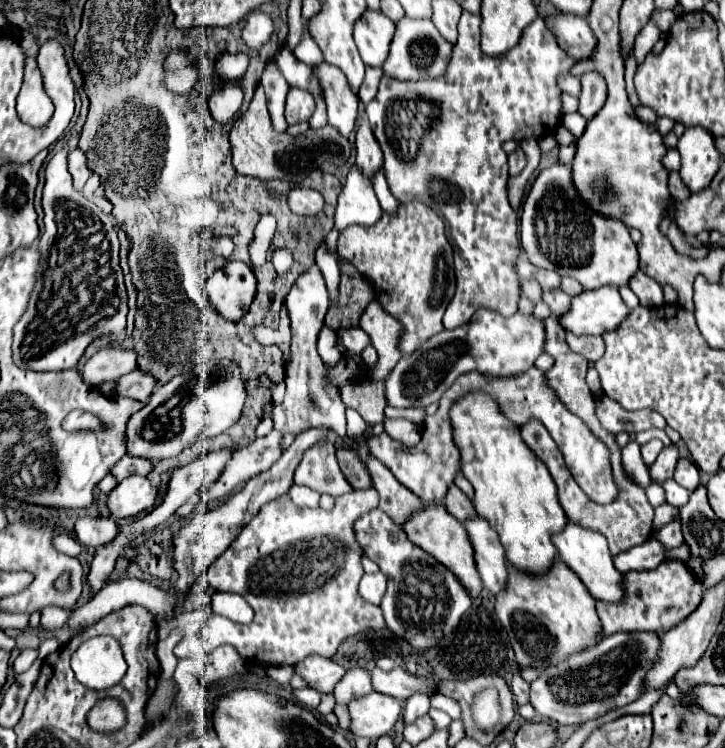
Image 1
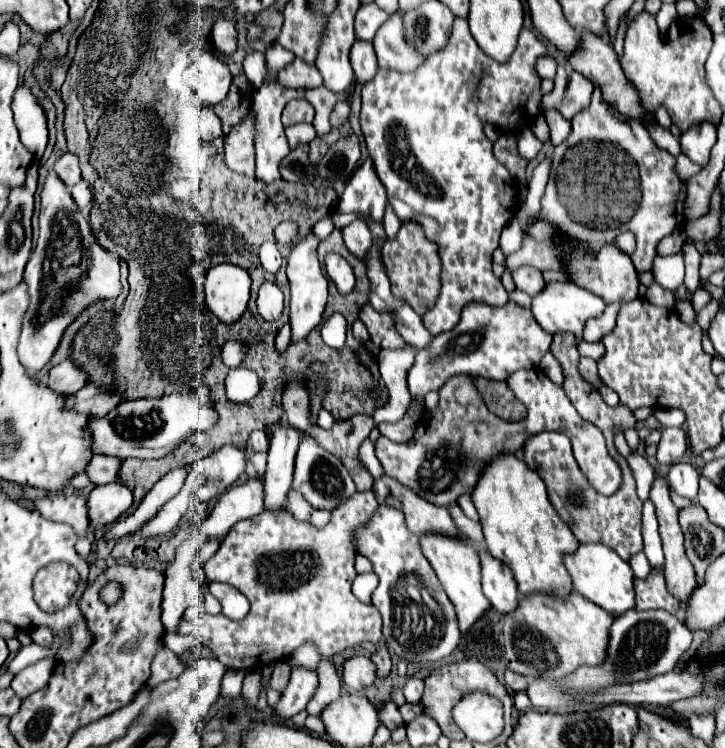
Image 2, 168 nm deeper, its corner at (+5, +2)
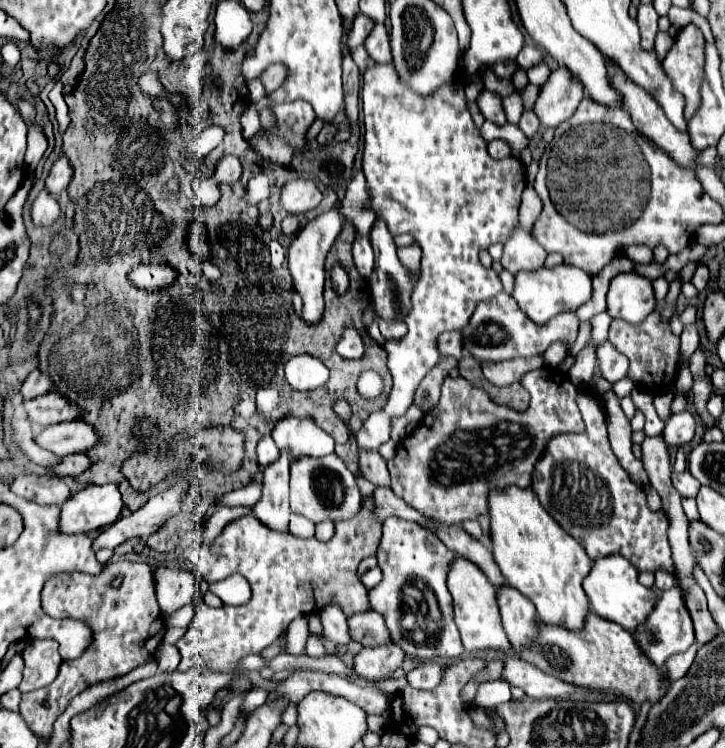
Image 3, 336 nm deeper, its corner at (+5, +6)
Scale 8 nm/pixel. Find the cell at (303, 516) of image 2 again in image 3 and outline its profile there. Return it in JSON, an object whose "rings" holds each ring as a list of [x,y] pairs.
{"rings":[[[291,514],[291,524],[289,524],[289,532],[295,532],[295,536],[305,536],[311,538],[315,534],[315,524],[311,520],[307,520],[305,516],[299,514]]]}

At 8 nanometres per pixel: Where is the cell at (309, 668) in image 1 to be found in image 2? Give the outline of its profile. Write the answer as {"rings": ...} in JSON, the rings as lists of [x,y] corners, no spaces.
{"rings":[[[293,668],[291,678],[287,688],[281,692],[279,702],[273,706],[275,716],[281,722],[287,722],[293,714],[305,710],[307,702],[311,700],[311,696],[317,690],[317,672],[315,670],[307,670],[307,668]]]}

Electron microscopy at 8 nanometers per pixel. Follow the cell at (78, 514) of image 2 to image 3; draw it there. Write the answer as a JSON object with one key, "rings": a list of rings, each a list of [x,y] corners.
{"rings":[[[23,474],[13,480],[11,490],[35,504],[41,506],[63,506],[63,502],[69,500],[71,490],[61,478],[47,478],[47,476],[35,476],[35,474]]]}

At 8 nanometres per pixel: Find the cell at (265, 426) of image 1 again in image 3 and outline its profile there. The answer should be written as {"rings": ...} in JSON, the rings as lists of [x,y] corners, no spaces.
{"rings":[[[263,436],[257,444],[257,460],[259,460],[259,466],[265,468],[269,462],[273,462],[275,458],[279,456],[279,448],[275,446],[273,438],[271,436]]]}

